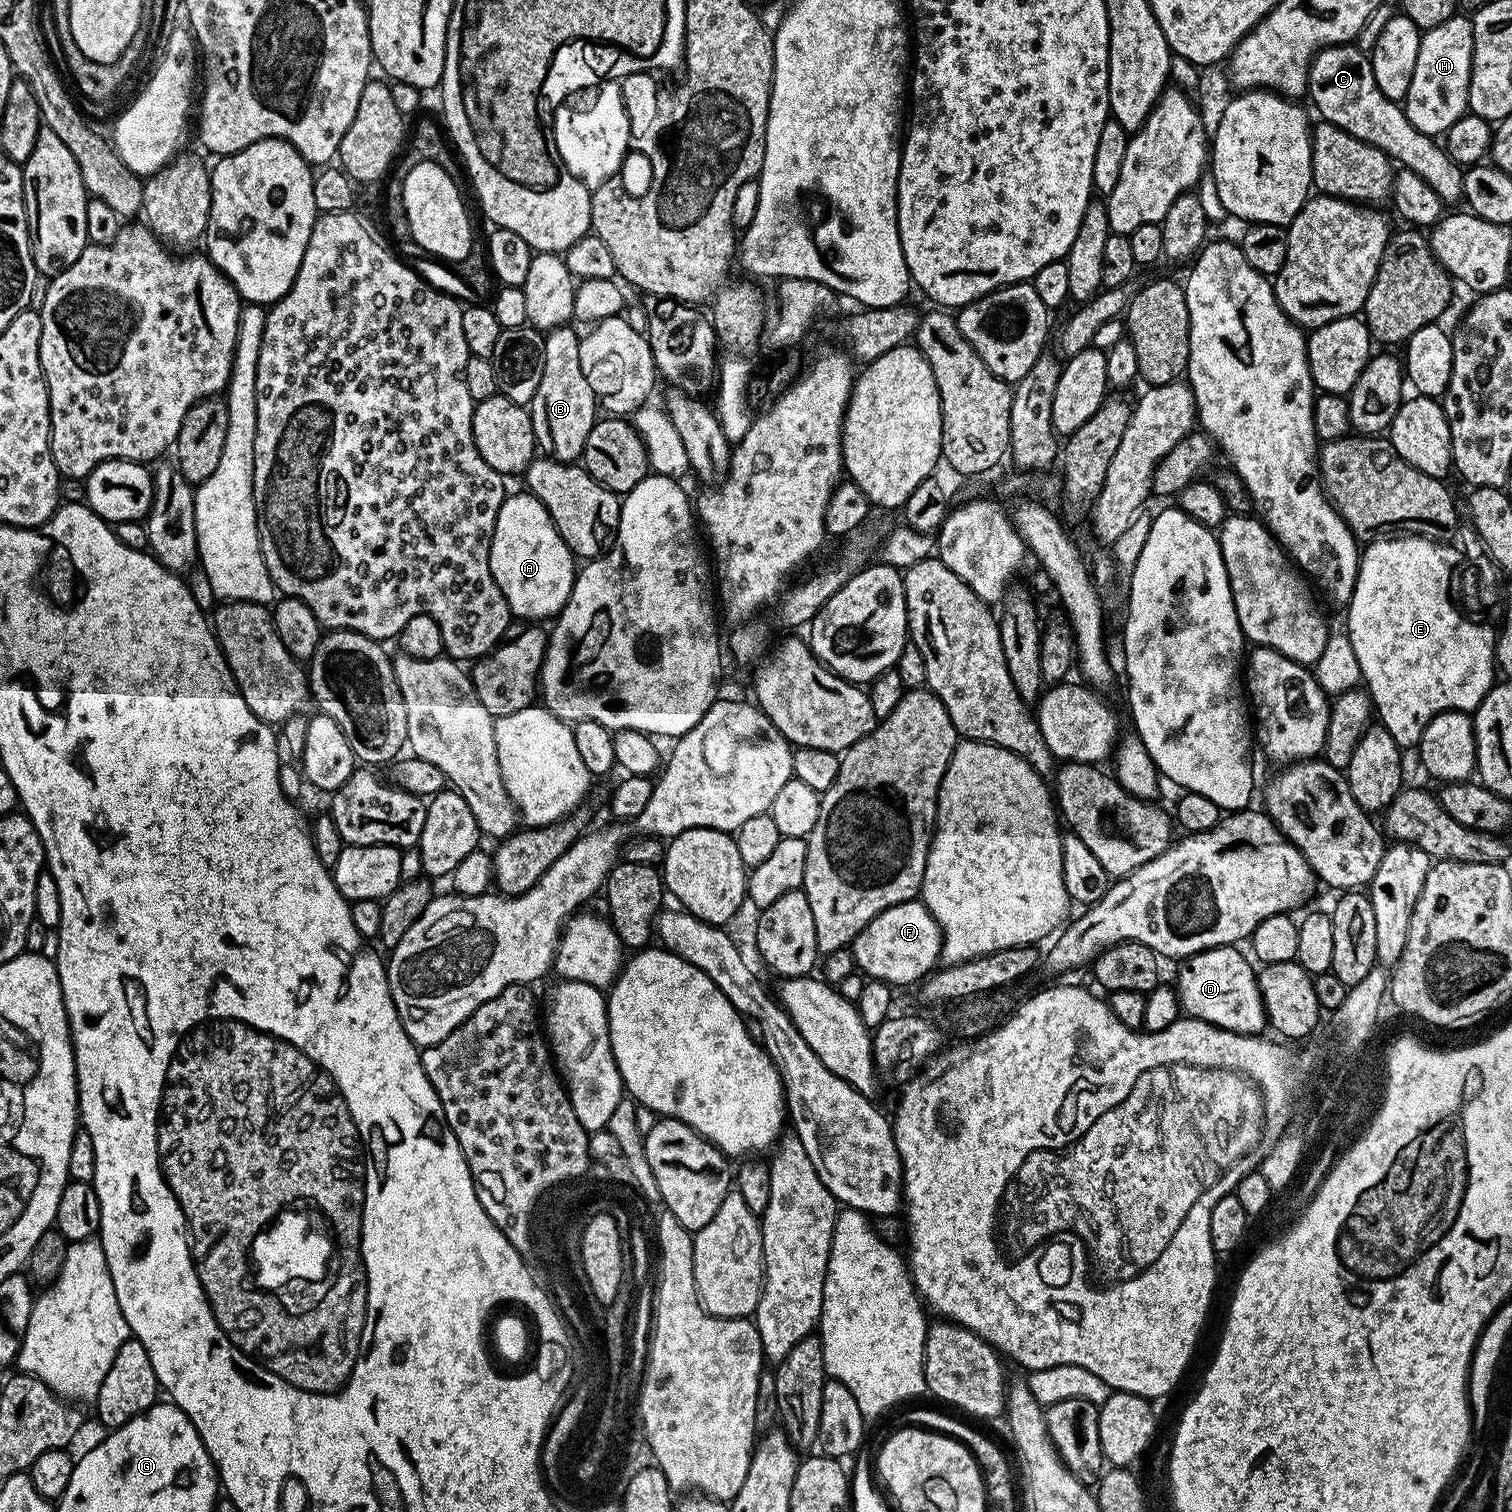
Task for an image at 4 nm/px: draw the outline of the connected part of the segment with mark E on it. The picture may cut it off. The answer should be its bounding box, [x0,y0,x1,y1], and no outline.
[1346,534,1498,750]

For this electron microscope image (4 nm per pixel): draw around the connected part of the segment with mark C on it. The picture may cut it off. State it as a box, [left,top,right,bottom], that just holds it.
[1307,43,1465,202]

